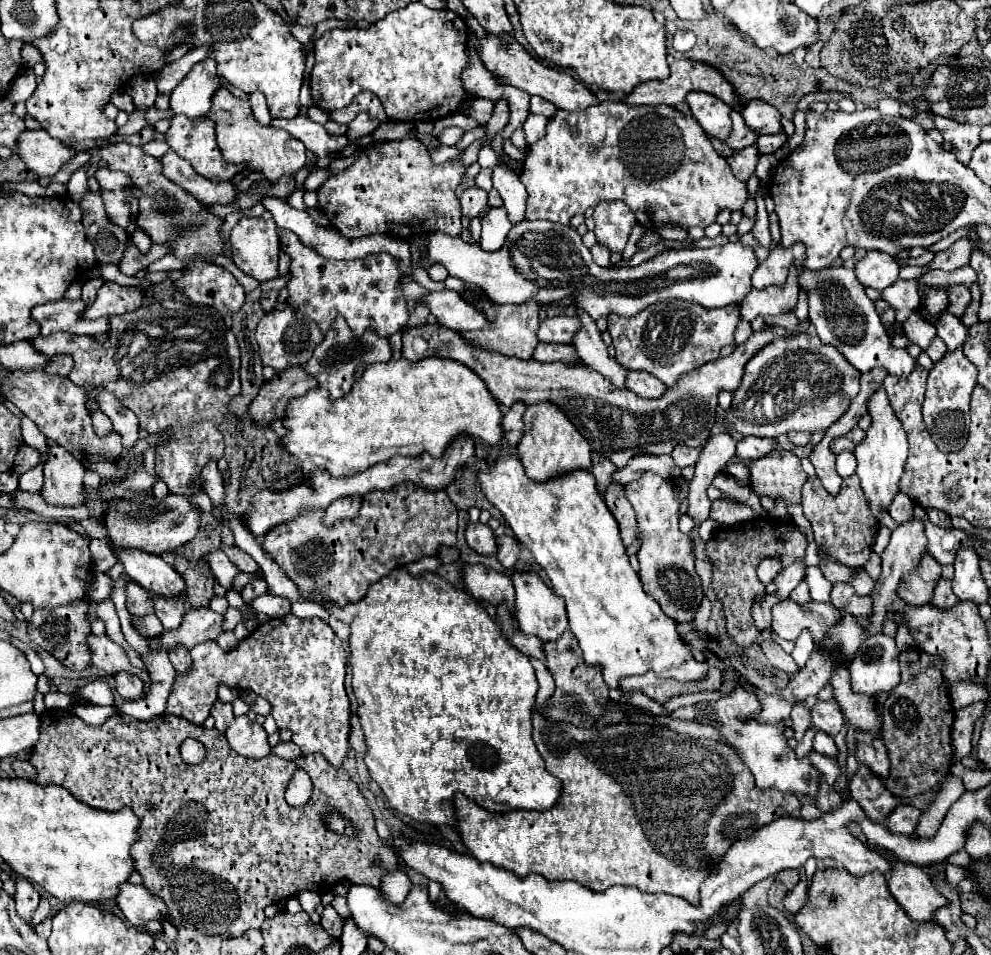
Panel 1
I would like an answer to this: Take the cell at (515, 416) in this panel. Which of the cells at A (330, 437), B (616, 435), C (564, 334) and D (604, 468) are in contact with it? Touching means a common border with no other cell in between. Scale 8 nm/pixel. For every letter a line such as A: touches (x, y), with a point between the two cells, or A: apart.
A: touches (501, 424)
B: touches (516, 401)
C: apart
D: apart

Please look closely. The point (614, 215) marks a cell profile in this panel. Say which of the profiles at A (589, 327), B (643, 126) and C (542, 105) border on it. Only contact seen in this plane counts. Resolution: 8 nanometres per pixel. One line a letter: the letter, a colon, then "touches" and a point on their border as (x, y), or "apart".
A: apart
B: touches (621, 201)
C: apart

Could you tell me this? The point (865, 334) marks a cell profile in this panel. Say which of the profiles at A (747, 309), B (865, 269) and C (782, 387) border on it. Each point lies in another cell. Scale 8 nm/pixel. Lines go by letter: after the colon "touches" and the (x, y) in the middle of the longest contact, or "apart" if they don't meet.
A: touches (797, 282)
B: touches (858, 279)
C: touches (837, 349)

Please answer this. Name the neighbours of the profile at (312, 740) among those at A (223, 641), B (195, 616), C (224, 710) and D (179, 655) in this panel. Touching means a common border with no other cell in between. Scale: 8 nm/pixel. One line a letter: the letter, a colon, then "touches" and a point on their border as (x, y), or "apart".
A: touches (223, 649)
B: touches (202, 643)
C: touches (212, 706)
D: touches (190, 665)

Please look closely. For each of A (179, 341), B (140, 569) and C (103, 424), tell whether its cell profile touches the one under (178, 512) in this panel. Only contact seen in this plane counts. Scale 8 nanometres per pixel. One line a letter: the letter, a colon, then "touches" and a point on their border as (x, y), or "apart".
A: touches (181, 494)
B: touches (139, 549)
C: apart

